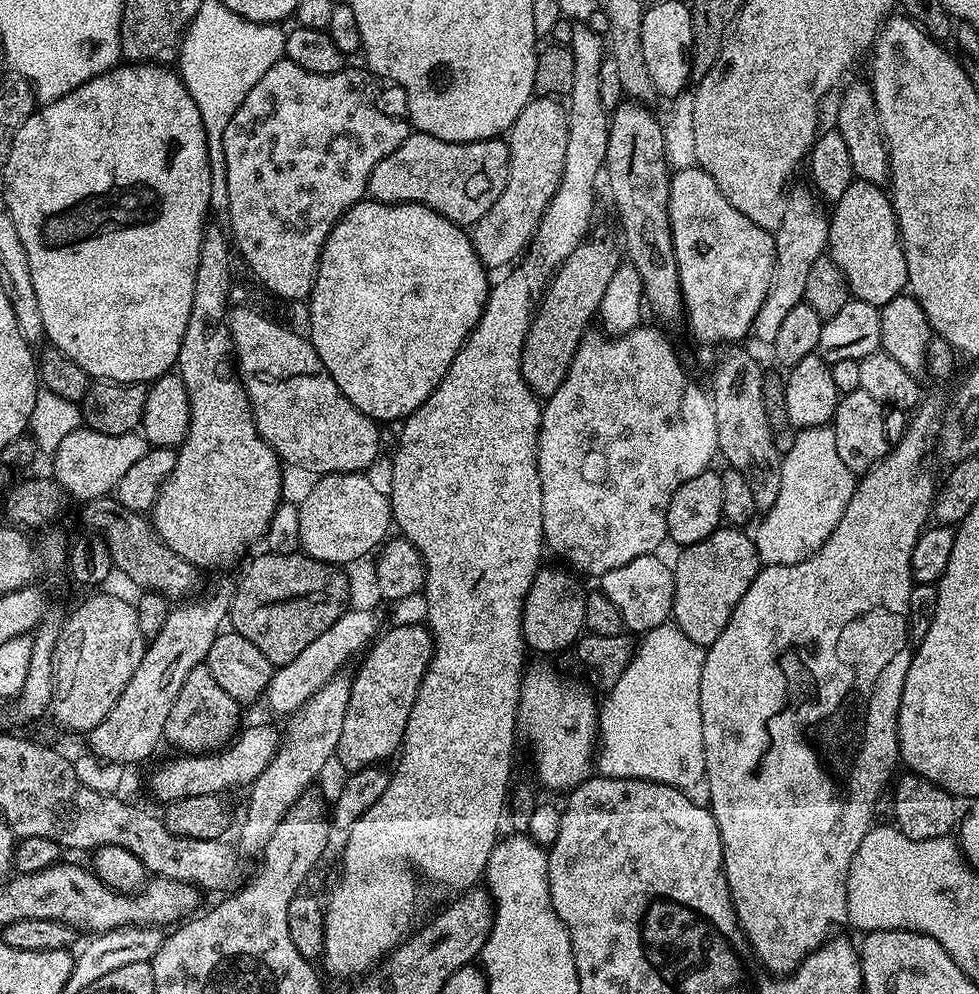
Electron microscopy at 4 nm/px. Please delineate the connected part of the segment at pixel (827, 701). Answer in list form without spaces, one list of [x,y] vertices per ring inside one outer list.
[[[924,402],[919,405],[916,414],[917,416],[913,420],[911,417],[910,423],[905,427],[904,434],[900,437],[900,441],[896,443],[896,447],[884,459],[878,461],[869,472],[863,473],[857,479],[854,494],[846,506],[846,514],[842,514],[842,522],[838,522],[838,526],[834,526],[830,538],[826,538],[823,546],[809,560],[803,560],[797,564],[769,564],[761,567],[759,574],[754,578],[754,582],[750,582],[750,590],[746,590],[746,594],[742,594],[742,602],[738,602],[734,614],[728,619],[728,625],[722,630],[722,634],[713,644],[707,645],[704,654],[702,678],[700,679],[700,709],[702,710],[702,738],[704,739],[704,775],[706,777],[706,785],[708,784],[709,801],[707,800],[707,803],[710,805],[710,811],[716,820],[716,825],[722,838],[722,846],[724,847],[724,873],[726,874],[728,889],[732,895],[732,905],[736,911],[736,920],[740,923],[740,929],[743,930],[744,938],[748,941],[753,953],[759,959],[760,956],[764,959],[765,966],[772,971],[769,972],[772,974],[791,974],[795,972],[800,967],[800,961],[806,959],[814,949],[821,948],[823,944],[828,943],[830,937],[833,935],[834,929],[832,927],[835,924],[841,923],[843,925],[847,921],[850,862],[854,858],[855,852],[858,851],[858,846],[862,846],[862,838],[866,838],[866,834],[874,826],[874,817],[877,815],[875,803],[878,802],[879,796],[889,787],[890,781],[893,779],[892,771],[895,770],[896,764],[898,768],[898,761],[900,760],[898,710],[900,709],[900,699],[902,698],[902,686],[906,682],[906,670],[910,666],[914,655],[913,645],[908,638],[908,603],[910,602],[910,590],[914,583],[912,567],[910,566],[910,554],[914,554],[914,542],[918,542],[918,538],[923,534],[932,516],[932,502],[936,499],[936,489],[938,487],[935,479],[932,481],[928,476],[920,476],[920,463],[927,458],[928,451],[931,448],[933,451],[934,441],[938,436],[938,408],[936,412],[934,405]]]

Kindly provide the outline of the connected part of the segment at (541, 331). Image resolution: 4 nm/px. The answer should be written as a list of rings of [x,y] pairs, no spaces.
[[[602,238],[591,240],[576,247],[574,253],[557,268],[527,331],[520,373],[537,397],[552,396],[564,380],[577,347],[585,339],[588,321],[591,318],[593,321],[597,315],[606,287],[622,262],[619,249],[616,250],[612,243]]]

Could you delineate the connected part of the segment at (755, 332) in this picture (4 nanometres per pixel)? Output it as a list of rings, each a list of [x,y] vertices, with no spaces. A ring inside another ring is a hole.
[[[807,187],[800,188],[788,196],[786,214],[782,226],[774,233],[776,238],[776,269],[772,275],[772,288],[766,294],[762,306],[752,323],[751,339],[761,340],[764,346],[770,346],[778,338],[778,326],[786,319],[786,314],[794,310],[804,299],[806,278],[810,266],[822,255],[828,246],[828,220],[820,213],[821,201]]]

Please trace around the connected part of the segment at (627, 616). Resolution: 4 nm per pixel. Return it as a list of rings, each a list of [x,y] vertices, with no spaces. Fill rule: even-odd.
[[[656,554],[639,556],[626,562],[626,566],[618,566],[599,577],[599,591],[603,592],[606,598],[610,598],[610,602],[614,602],[629,633],[643,634],[669,623],[674,602],[674,572],[658,557]]]

